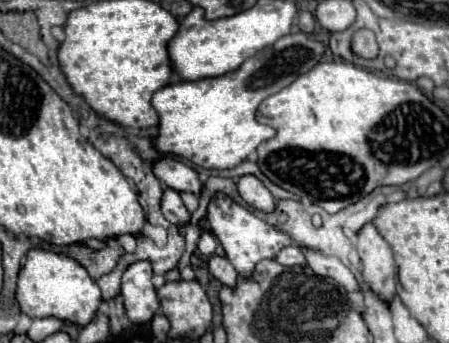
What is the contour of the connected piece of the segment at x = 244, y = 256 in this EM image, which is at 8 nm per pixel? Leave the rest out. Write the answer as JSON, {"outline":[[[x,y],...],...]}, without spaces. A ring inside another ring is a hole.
{"outline":[[[223,192],[211,198],[209,208],[207,208],[207,222],[209,222],[211,232],[219,238],[225,250],[225,256],[231,260],[235,270],[247,278],[253,274],[253,268],[259,260],[275,258],[275,254],[285,246],[297,246],[295,240],[291,240],[291,236],[287,236],[283,230],[259,220],[255,214],[251,214],[247,208],[243,208],[241,204],[237,204]]]}

